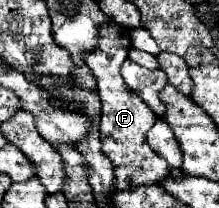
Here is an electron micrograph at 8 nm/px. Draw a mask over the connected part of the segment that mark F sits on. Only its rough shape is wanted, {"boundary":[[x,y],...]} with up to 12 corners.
{"boundary":[[115,22],[85,58],[101,104],[115,188],[169,172],[145,142],[157,116],[119,72],[131,46]]}

